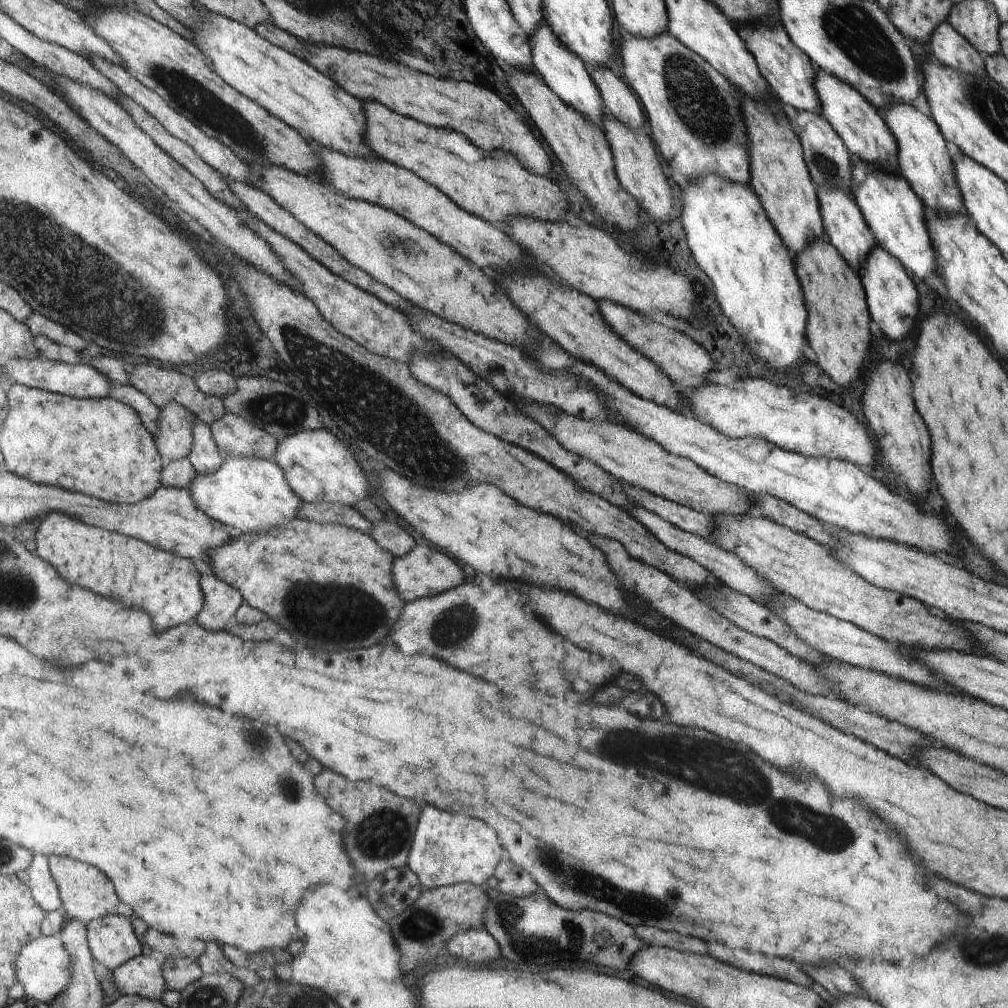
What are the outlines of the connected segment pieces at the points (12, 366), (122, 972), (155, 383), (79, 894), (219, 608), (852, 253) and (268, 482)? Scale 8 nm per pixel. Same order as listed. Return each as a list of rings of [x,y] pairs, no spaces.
[[[40,356],[33,359],[14,359],[7,366],[7,373],[15,380],[27,387],[34,387],[51,393],[68,395],[77,399],[105,399],[111,394],[111,380],[96,367],[79,363],[71,365],[61,360],[51,361]]]
[[[150,955],[135,956],[110,974],[119,988],[119,994],[160,1000],[164,992],[165,978],[162,978],[163,972],[160,972],[160,962]]]
[[[137,364],[131,366],[129,384],[145,394],[159,409],[165,404],[176,401],[178,404],[184,405],[184,408],[187,408],[200,422],[204,422],[208,426],[226,414],[224,403],[220,397],[204,393],[193,378],[180,373],[178,370],[158,368],[152,364]]]
[[[48,856],[47,858],[53,881],[57,884],[63,904],[62,911],[71,917],[88,924],[91,920],[109,915],[132,916],[132,909],[125,905],[112,888],[112,882],[94,866],[72,860],[68,856]]]
[[[204,574],[199,582],[205,601],[202,610],[196,615],[196,622],[208,630],[224,630],[224,626],[232,616],[236,614],[240,605],[244,602],[243,595],[236,587],[226,584],[213,574]]]
[[[820,187],[819,196],[822,200],[823,228],[826,239],[835,245],[852,268],[857,268],[857,271],[862,270],[866,266],[868,256],[876,246],[875,237],[872,235],[862,210],[855,203],[855,199],[842,189]]]
[[[226,457],[218,471],[211,475],[198,475],[188,489],[195,504],[203,509],[209,517],[219,520],[223,525],[238,534],[264,533],[268,529],[288,527],[294,520],[300,518],[304,501],[297,496],[288,484],[286,473],[274,460],[267,461],[255,458]]]

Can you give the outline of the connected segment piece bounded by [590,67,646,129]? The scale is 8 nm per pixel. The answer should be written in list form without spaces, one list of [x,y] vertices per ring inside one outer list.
[[[592,67],[590,76],[594,78],[594,84],[598,86],[604,106],[610,114],[629,127],[637,129],[645,126],[642,108],[625,80],[606,67]]]

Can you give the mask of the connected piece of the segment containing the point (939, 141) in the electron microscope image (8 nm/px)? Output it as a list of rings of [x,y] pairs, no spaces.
[[[892,103],[887,110],[880,110],[898,142],[898,170],[919,195],[928,212],[939,215],[959,215],[965,212],[963,198],[954,176],[952,160],[946,142],[936,122],[924,116],[913,104]]]

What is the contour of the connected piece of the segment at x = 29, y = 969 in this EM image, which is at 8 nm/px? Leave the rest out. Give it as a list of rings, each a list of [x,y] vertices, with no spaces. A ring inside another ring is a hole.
[[[59,934],[39,936],[22,946],[18,965],[20,984],[24,986],[28,1004],[49,1003],[71,983],[71,954]]]

